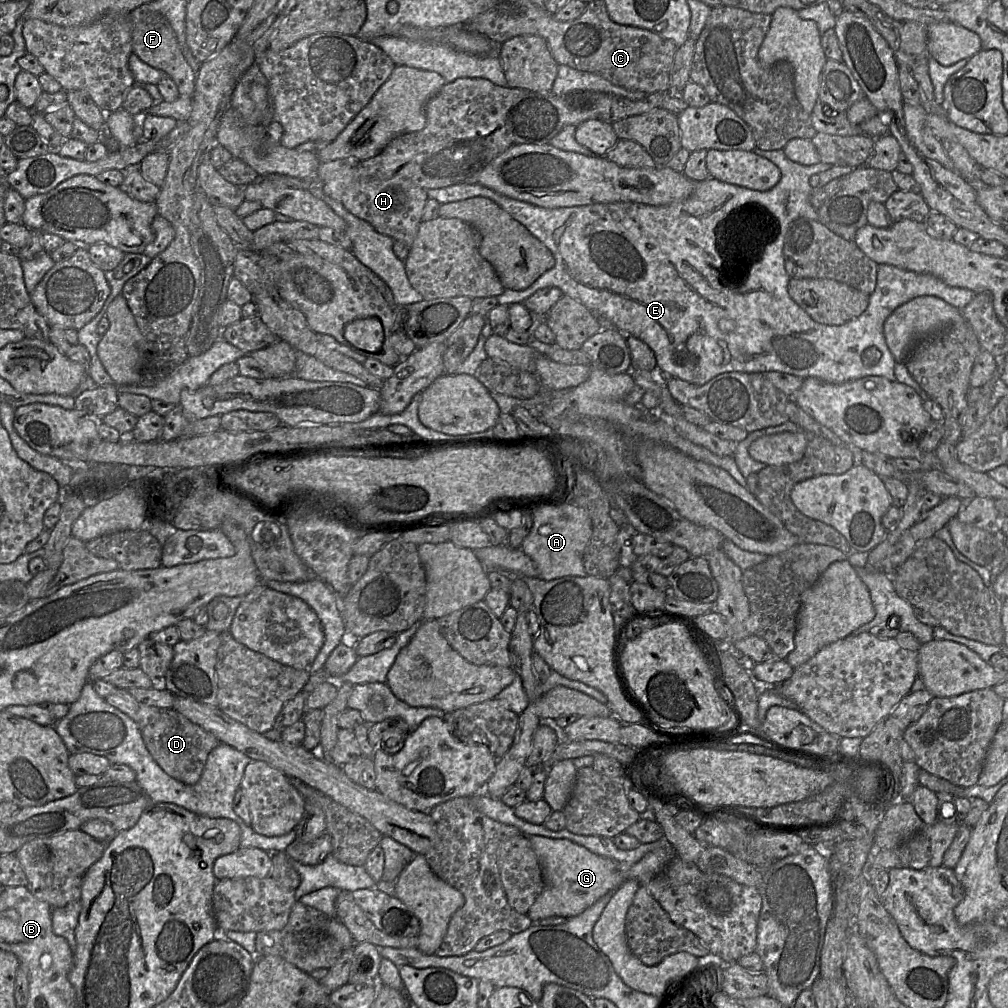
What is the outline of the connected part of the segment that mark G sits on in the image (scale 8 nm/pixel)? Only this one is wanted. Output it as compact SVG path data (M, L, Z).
M540 835L529 836L529 839L538 859L544 882L541 894L527 913L533 923L553 916L565 918L577 916L608 892L615 891L627 880L636 880L640 885L647 885L676 856L673 847L657 849L647 853L637 863L627 864L594 854L568 839L552 839Z

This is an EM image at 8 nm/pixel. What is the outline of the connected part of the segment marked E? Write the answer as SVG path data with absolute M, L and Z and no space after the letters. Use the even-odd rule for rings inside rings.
M756 147L753 151L757 155L773 162L781 171L780 181L770 190L752 190L709 177L707 180L694 182L694 189L689 197L665 206L650 206L636 202L614 202L561 208L543 208L527 202L509 198L493 191L492 189L474 183L458 183L444 188L429 189L426 190L426 192L428 198L437 200L439 204L456 202L477 196L485 197L497 204L512 218L520 222L552 253L555 263L551 269L547 270L531 286L524 290L517 291L505 289L501 295L496 297L498 304L512 305L516 303L523 303L528 297L540 289L546 287L557 287L563 292L564 296L571 297L582 303L599 319L608 323L610 325L609 327L614 327L623 334L634 336L646 343L655 354L657 368L667 378L676 377L691 384L701 386L716 376L728 372L764 373L778 371L798 376L803 379L815 377L822 381L834 384L840 384L867 376L883 376L889 381L896 381L894 373L896 360L887 346L883 333L884 322L887 317L902 304L924 295L941 298L945 302L962 311L962 309L972 300L976 293L966 288L949 286L941 279L931 274L916 273L889 264L878 264L875 289L870 295L867 309L860 316L842 325L825 325L814 321L791 299L788 294L788 283L791 278L785 270L783 246L787 230L794 220L798 218L808 218L817 221L819 219L818 209L815 209L810 202L813 188L809 184L809 179L812 175L824 172L833 166L823 162L819 162L814 165L799 164L791 161L785 155L783 149L762 150Z

